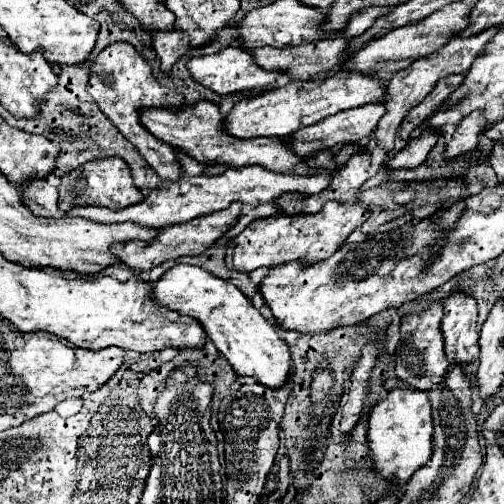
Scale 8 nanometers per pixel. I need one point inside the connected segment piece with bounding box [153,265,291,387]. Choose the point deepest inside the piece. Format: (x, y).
(247, 341)

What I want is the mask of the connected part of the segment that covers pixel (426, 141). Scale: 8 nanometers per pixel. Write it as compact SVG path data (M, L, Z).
M421 127L421 135L417 139L411 139L391 161L387 161L387 167L391 169L401 169L401 167L419 167L427 153L433 149L435 145L435 137L437 137L437 131L433 129L425 129Z

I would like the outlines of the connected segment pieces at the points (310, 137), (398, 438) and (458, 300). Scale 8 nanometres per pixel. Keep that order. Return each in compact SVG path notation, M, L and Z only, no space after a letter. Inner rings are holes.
M371 103L371 105L363 105L359 109L347 109L343 113L337 113L333 117L327 117L323 121L319 121L317 125L309 125L305 129L299 129L297 133L291 135L291 145L295 149L295 153L299 153L301 157L315 153L317 149L331 149L337 145L347 145L347 143L359 143L363 145L369 135L373 133L373 129L377 127L379 119L383 117L385 105L383 103Z
M393 389L381 399L369 415L369 457L373 459L373 467L385 479L397 479L403 485L433 453L431 445L433 435L433 417L431 417L431 401L429 391L417 389Z
M455 291L445 299L445 317L441 323L445 353L449 361L457 361L463 369L469 361L479 357L479 333L477 333L477 303Z

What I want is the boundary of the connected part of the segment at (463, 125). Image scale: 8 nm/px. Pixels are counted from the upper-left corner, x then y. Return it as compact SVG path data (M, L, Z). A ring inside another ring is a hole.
M481 113L467 115L453 133L451 141L447 143L447 157L457 157L463 151L473 151L479 143L479 133L485 129L485 119Z

